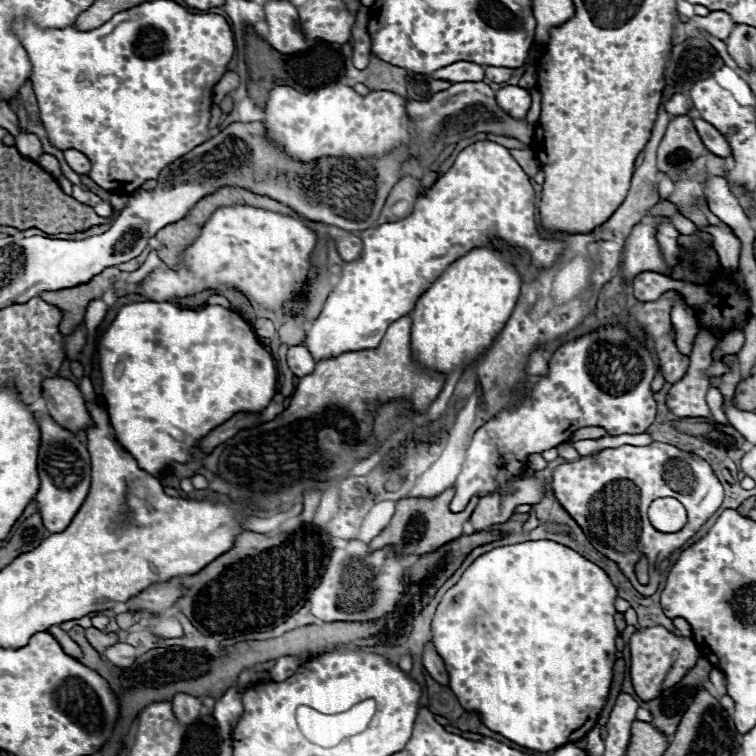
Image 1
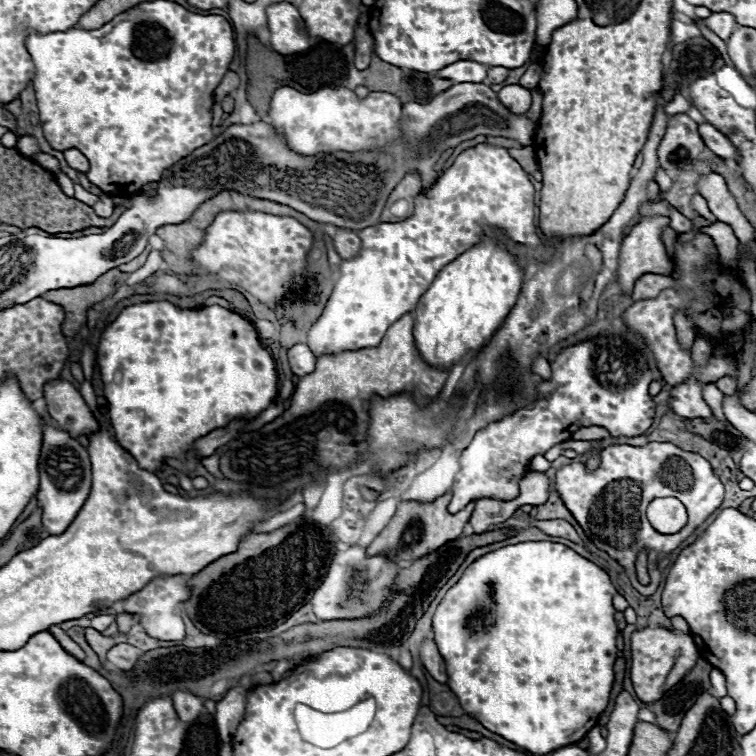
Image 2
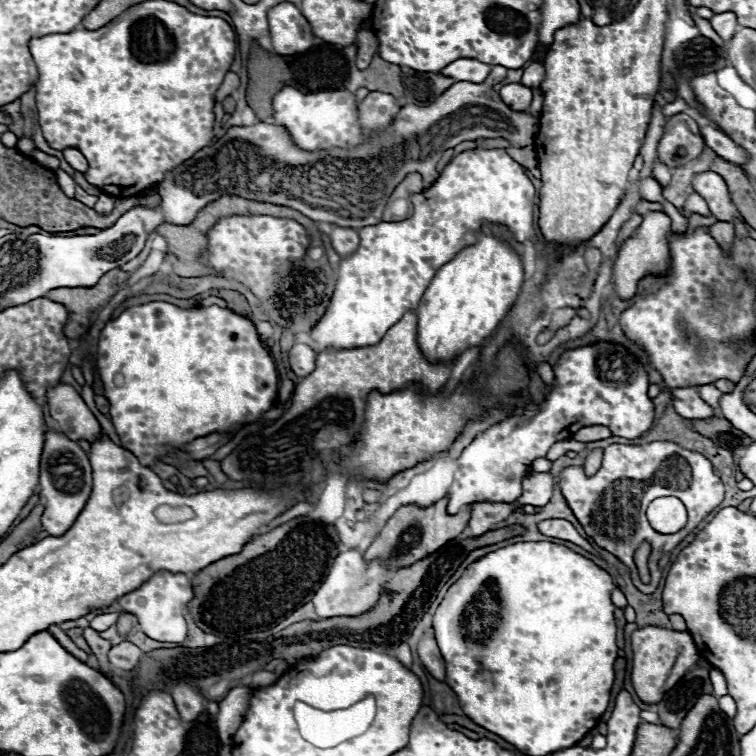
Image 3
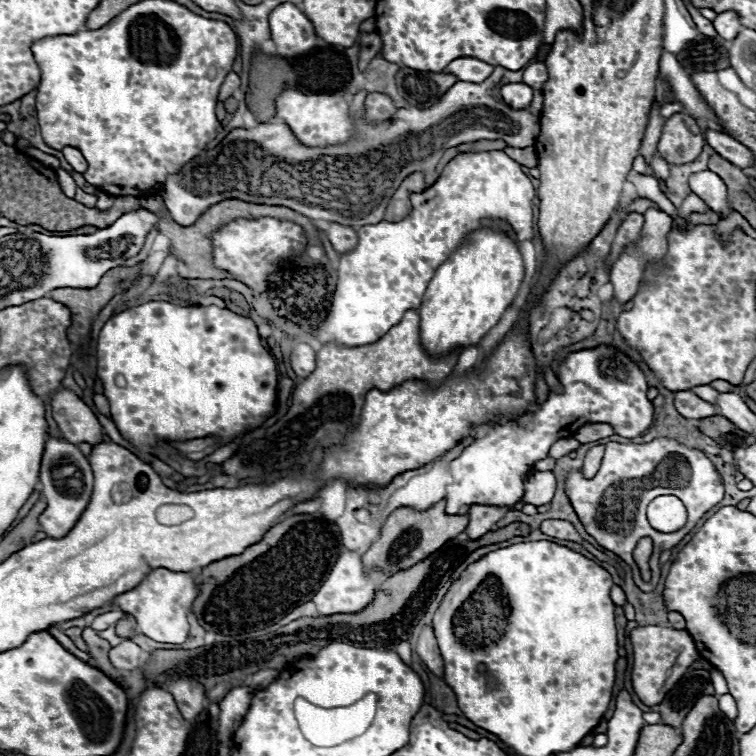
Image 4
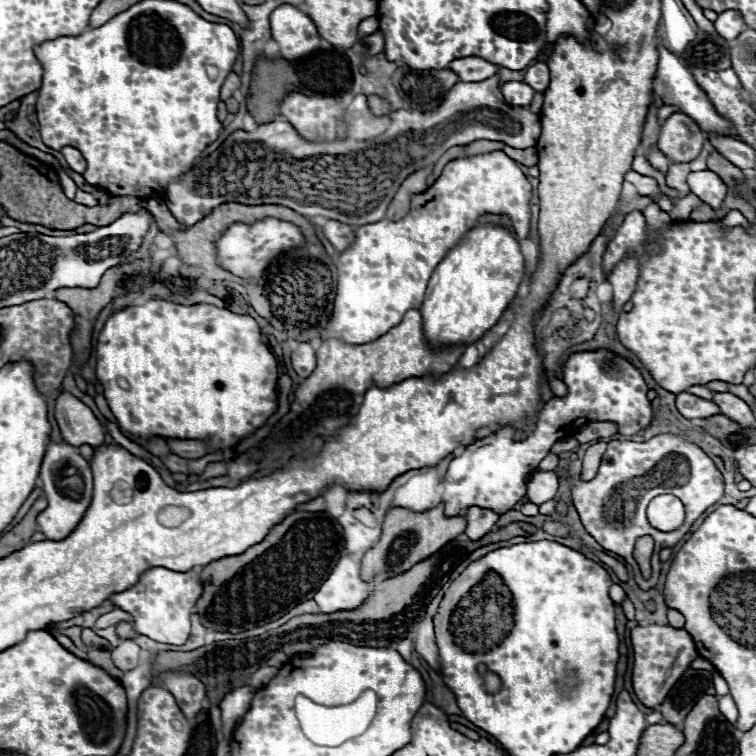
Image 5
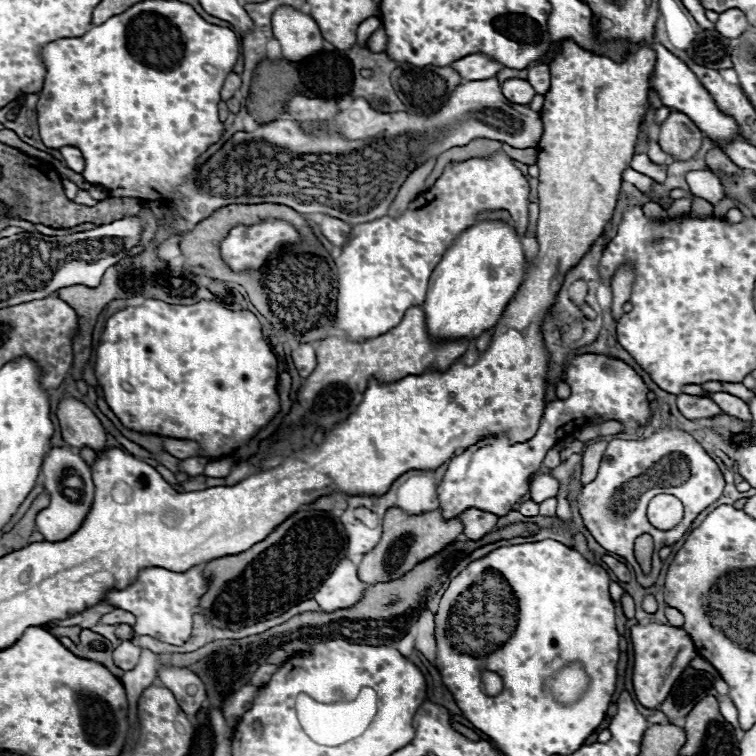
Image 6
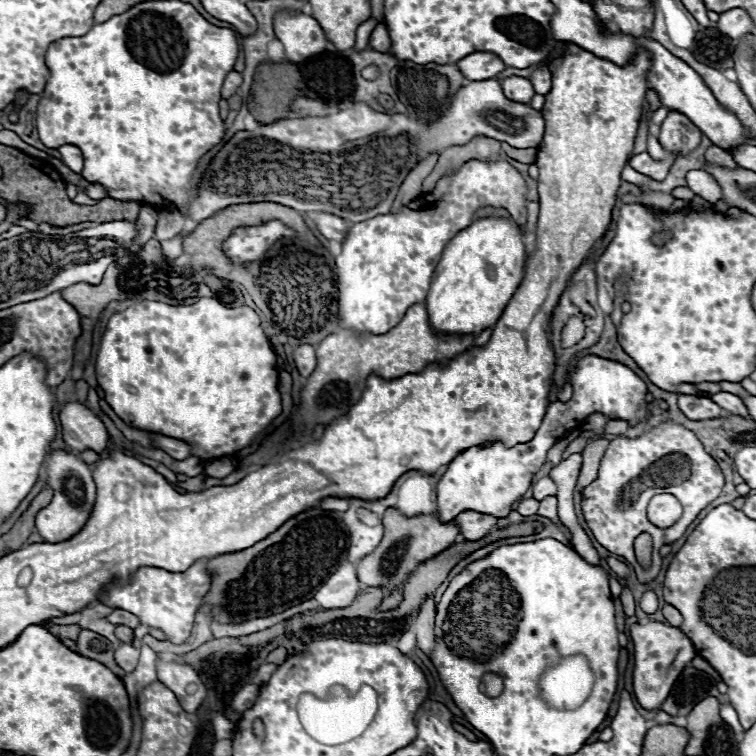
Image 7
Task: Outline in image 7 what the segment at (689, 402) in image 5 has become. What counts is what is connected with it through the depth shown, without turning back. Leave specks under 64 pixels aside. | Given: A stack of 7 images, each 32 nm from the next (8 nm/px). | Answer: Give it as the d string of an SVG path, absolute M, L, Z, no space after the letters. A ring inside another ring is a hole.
M680 394L678 396L678 406L684 412L686 418L690 420L708 420L708 418L718 418L722 408L712 402L706 396L688 396L688 394Z

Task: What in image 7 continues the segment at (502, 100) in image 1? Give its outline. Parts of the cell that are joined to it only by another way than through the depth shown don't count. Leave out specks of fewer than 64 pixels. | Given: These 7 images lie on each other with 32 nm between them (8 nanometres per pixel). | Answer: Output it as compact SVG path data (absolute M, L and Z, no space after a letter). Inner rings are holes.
M510 76L510 78L502 80L502 90L508 96L508 100L520 102L520 104L528 104L532 100L532 96L536 94L530 80L518 78L518 76Z

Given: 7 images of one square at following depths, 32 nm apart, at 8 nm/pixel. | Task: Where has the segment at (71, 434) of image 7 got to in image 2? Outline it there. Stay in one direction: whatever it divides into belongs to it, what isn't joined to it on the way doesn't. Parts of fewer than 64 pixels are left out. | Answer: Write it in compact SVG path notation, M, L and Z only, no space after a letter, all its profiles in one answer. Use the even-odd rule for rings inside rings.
M50 380L44 384L44 398L48 402L50 416L58 422L60 428L72 432L72 436L90 434L98 428L90 408L86 406L82 394L66 380Z

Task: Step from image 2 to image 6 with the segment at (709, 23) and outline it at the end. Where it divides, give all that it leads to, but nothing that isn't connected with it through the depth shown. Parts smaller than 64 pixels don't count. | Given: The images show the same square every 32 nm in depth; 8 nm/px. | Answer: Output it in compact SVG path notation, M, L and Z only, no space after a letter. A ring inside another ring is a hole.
M732 8L732 10L726 10L720 14L720 18L716 20L716 30L724 36L724 38L736 38L740 36L740 32L744 32L744 28L752 28L748 22L746 22L746 16Z

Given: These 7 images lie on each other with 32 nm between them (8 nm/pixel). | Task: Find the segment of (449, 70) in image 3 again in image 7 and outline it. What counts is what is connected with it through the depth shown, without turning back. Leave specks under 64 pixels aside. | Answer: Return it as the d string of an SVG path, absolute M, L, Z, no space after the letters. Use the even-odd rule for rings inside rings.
M486 52L468 54L466 58L458 60L456 66L468 80L490 80L496 78L506 68L500 58Z

